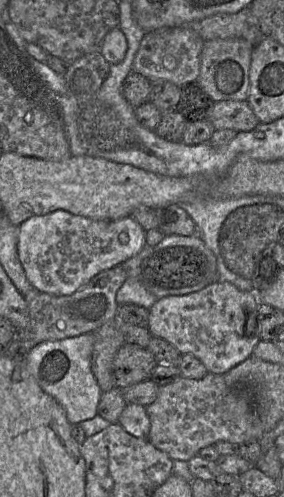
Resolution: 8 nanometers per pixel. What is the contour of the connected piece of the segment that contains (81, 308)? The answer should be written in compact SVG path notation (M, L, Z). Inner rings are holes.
M117 265L100 272L78 291L70 295L56 296L41 292L33 287L26 295L24 295L30 314L30 339L33 340L35 345L43 341L62 340L96 331L104 324L111 321L117 321L118 303L116 301L116 294L127 277L128 275L123 266Z

